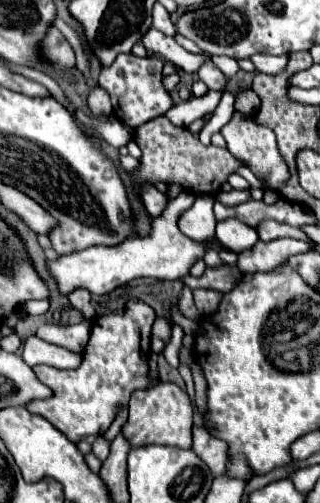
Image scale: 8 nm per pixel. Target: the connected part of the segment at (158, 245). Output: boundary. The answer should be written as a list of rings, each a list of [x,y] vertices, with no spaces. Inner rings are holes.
[[[181,191],[181,195],[169,201],[167,209],[153,219],[151,233],[147,237],[127,239],[115,247],[89,247],[75,251],[71,255],[61,255],[55,261],[47,261],[47,269],[57,283],[59,293],[69,295],[75,289],[87,289],[91,295],[105,295],[133,279],[151,277],[151,279],[181,279],[189,275],[189,267],[203,257],[205,247],[185,237],[177,227],[177,217],[181,211],[193,205],[195,197],[191,191]]]

